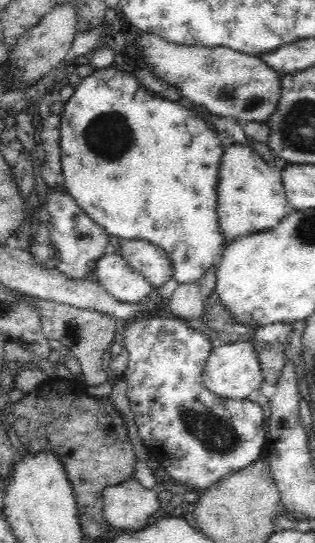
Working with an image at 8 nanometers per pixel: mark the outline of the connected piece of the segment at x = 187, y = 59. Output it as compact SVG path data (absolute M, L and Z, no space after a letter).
M142 33L135 40L135 47L141 50L143 60L151 66L151 70L165 82L175 84L181 94L193 104L193 106L201 106L203 110L211 114L217 114L221 117L231 117L236 122L249 123L269 122L271 113L277 108L282 93L281 73L271 68L266 62L263 62L255 55L246 55L227 47L195 47L187 45L177 45L169 43L163 38L149 33Z

